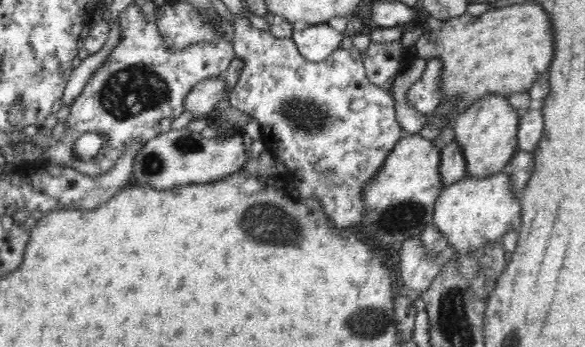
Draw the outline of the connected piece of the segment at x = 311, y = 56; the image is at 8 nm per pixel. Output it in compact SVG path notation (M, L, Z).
M327 23L309 25L301 31L293 29L290 36L296 44L299 54L309 62L325 61L340 49L341 40L346 37L345 32L336 33Z

